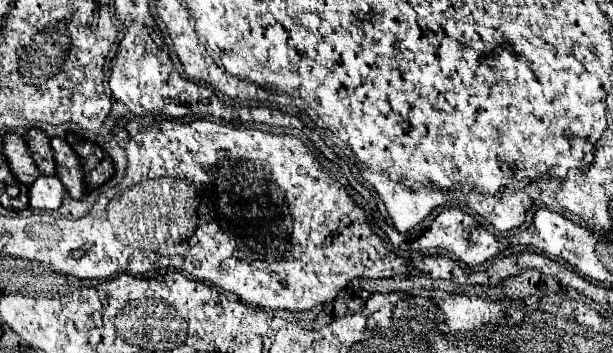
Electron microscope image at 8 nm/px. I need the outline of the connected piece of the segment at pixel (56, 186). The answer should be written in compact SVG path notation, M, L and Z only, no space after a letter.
M40 176L28 190L30 208L38 210L58 210L64 198L64 186L56 176Z

